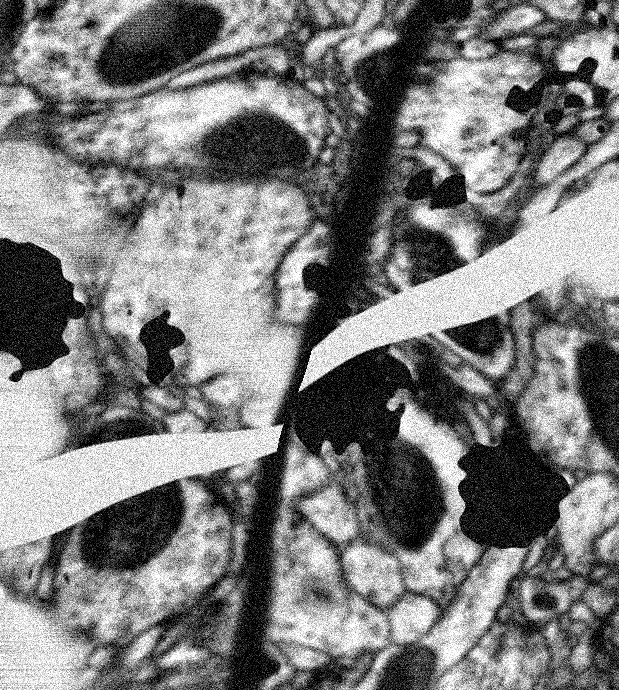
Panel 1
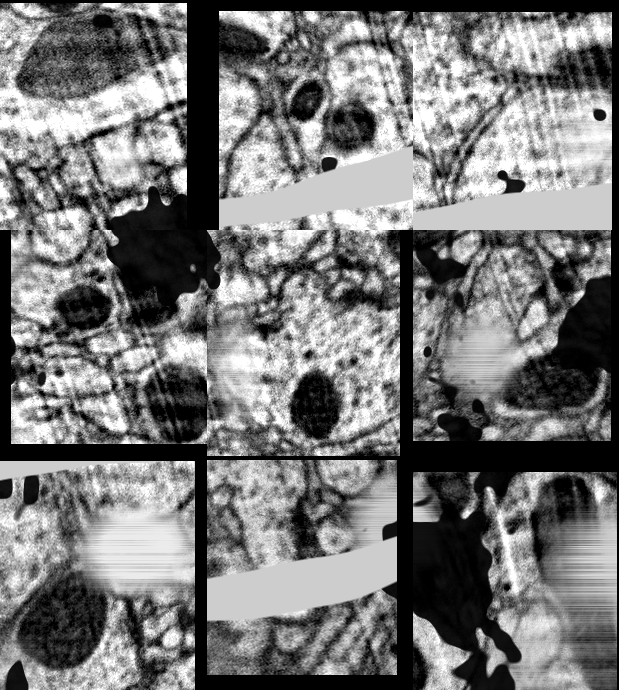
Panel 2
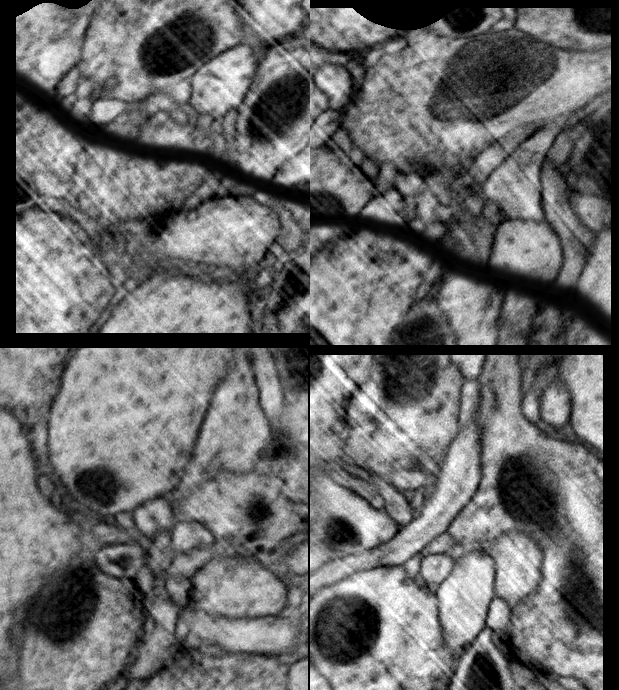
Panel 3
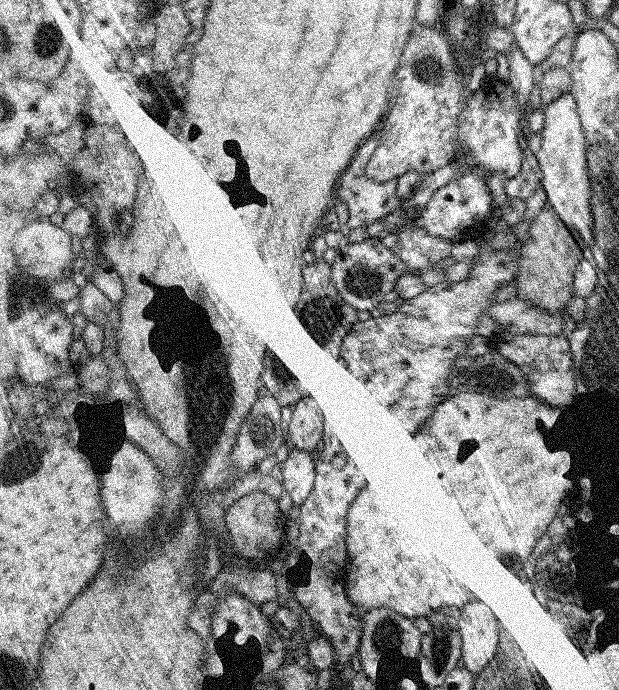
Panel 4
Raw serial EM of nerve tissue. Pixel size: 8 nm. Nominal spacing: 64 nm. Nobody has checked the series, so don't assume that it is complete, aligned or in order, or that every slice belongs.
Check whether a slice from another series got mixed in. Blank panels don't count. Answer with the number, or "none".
4

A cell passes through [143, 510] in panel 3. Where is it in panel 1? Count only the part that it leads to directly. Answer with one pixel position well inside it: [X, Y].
[226, 391]

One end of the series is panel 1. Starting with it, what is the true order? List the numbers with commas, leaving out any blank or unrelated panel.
1, 2, 3

